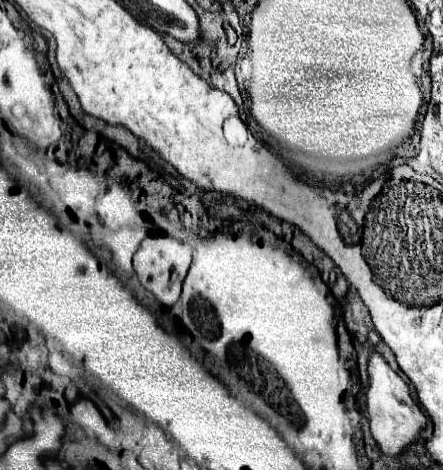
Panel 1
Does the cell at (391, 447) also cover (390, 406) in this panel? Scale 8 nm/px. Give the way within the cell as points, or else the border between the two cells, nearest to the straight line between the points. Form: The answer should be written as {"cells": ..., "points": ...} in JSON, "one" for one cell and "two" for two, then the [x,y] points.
{"cells":"one","points":[[387,421]]}

